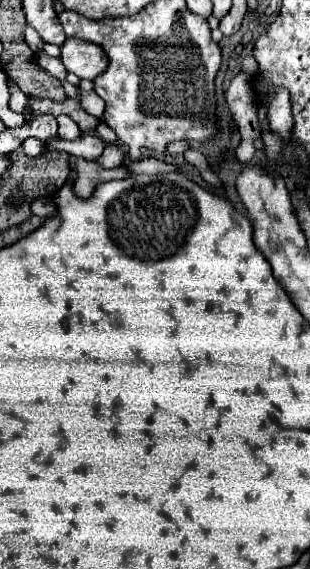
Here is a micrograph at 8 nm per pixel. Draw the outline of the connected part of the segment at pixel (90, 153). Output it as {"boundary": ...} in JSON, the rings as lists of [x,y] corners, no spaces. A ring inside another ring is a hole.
{"boundary":[[[83,134],[79,140],[72,141],[53,138],[47,144],[51,149],[65,151],[70,155],[87,158],[87,160],[97,160],[105,148],[105,142],[95,134],[93,136]]]}

